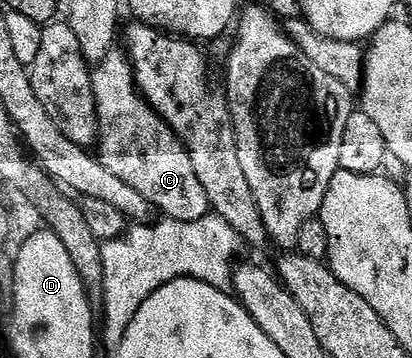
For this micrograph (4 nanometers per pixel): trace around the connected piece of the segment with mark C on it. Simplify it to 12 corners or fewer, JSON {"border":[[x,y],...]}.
{"border":[[128,56],[91,68],[98,158],[165,219],[210,214]]}

